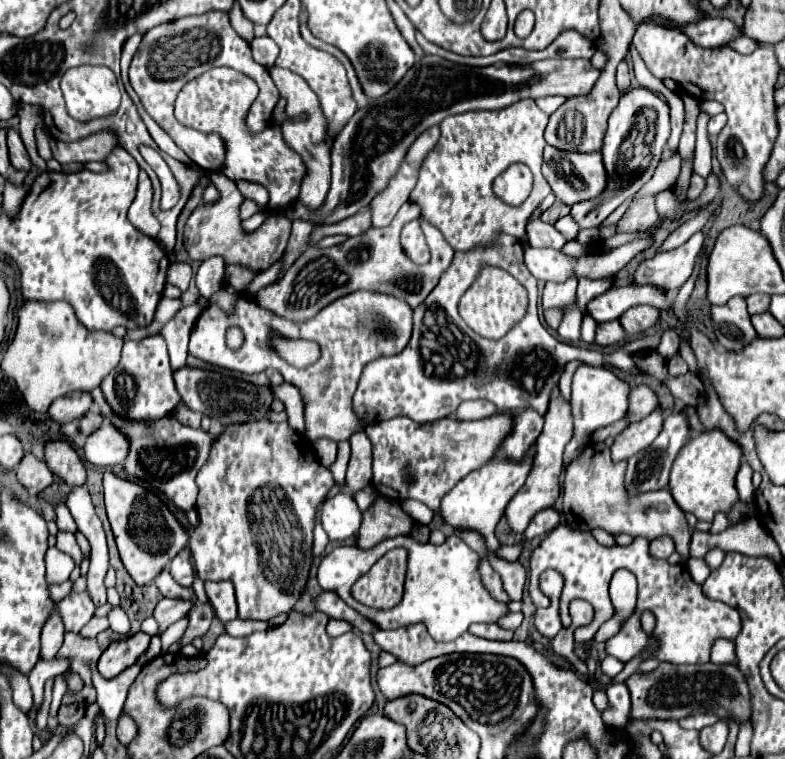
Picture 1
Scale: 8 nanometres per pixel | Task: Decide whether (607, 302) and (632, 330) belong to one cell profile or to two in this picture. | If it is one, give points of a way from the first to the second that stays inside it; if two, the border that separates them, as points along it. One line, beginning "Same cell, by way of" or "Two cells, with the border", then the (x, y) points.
Two cells, with the border (619, 321), (619, 318), (629, 308), (633, 308), (633, 306), (652, 306), (660, 313)

